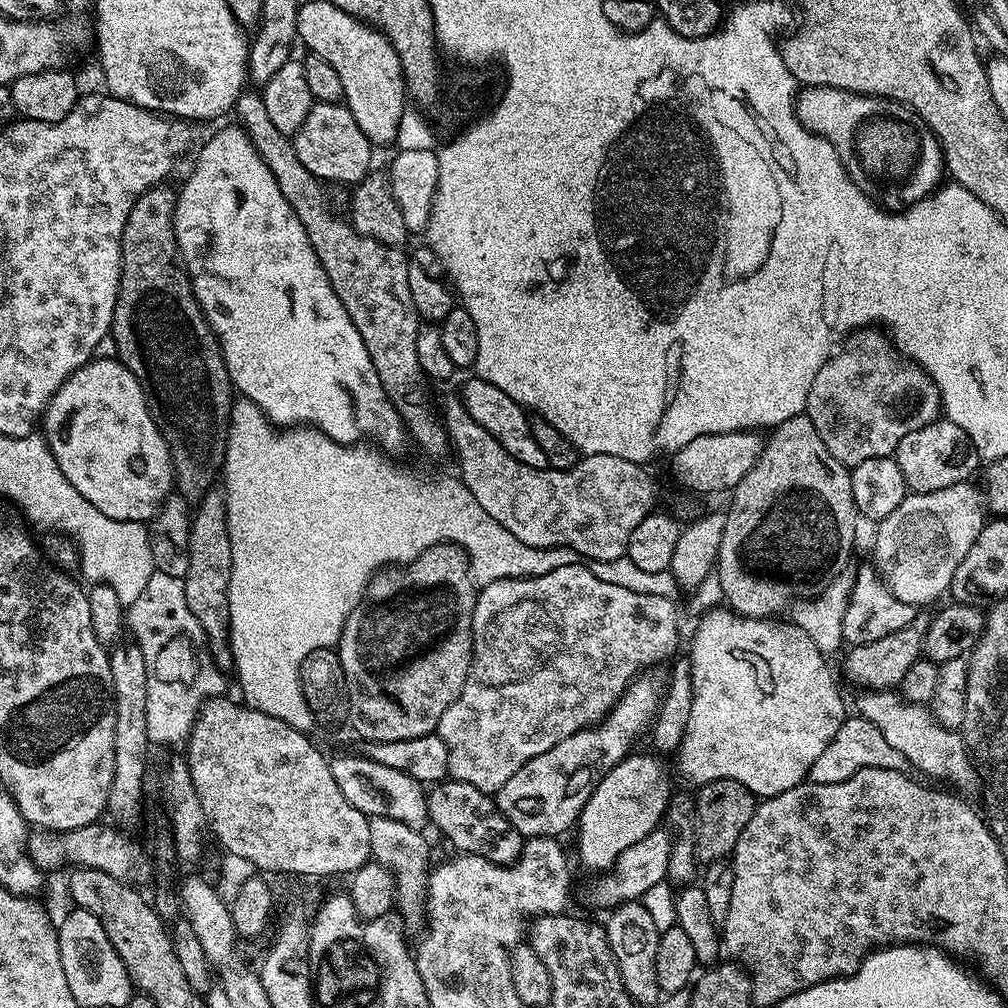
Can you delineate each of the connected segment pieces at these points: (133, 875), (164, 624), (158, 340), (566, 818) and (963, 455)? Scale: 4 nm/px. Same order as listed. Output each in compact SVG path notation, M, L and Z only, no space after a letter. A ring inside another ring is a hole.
M97 822L75 828L69 832L50 832L36 830L28 838L28 856L34 866L45 874L56 872L59 868L69 866L77 868L93 868L110 874L110 878L118 878L124 884L144 886L148 879L153 879L153 865L149 857L143 856L122 833L119 827L111 823ZM116 827L116 828L111 828ZM68 864L68 865L67 865Z
M155 571L138 599L125 611L125 627L131 632L145 663L156 656L156 644L168 644L168 640L184 640L184 644L196 644L196 640L205 638L205 631L199 625L186 603L183 580Z
M161 182L155 184L153 188L147 188L138 198L138 202L134 202L134 210L130 210L130 218L126 218L126 226L122 230L122 242L120 243L120 285L118 286L116 305L114 306L114 314L112 315L110 340L116 343L115 359L124 364L126 370L130 370L130 374L134 374L134 378L138 378L140 389L143 390L144 397L146 398L148 413L154 418L154 426L158 426L158 430L170 450L172 479L174 481L175 491L186 501L199 502L208 493L209 488L213 487L215 480L212 479L215 476L217 479L224 462L224 446L228 439L228 417L232 414L234 389L232 380L229 378L228 371L224 365L224 355L220 352L220 342L212 332L212 328L208 324L204 312L200 309L196 295L192 293L192 282L189 280L188 273L184 271L181 261L178 259L176 235L172 229L172 219L174 218L178 192L175 187L167 188L168 186L167 183Z
M641 674L628 685L618 702L604 719L591 728L583 728L570 738L562 738L558 746L530 758L518 774L512 775L506 786L494 793L498 810L525 838L530 836L559 837L580 819L580 811L586 806L590 794L600 777L605 776L620 760L633 751L632 743L651 729L660 709L662 684L649 674Z
M938 418L918 430L910 430L910 434L898 442L894 459L898 462L898 470L902 470L906 486L912 492L946 490L946 486L971 481L976 467L978 472L982 464L982 457L970 442L966 430L947 418Z

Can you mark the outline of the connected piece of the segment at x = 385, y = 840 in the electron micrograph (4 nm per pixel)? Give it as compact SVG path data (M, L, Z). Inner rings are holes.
M374 816L369 819L370 850L375 863L392 872L396 879L396 904L399 915L403 916L409 925L419 925L422 920L422 909L426 899L428 886L428 844L424 841L424 832L418 828L406 826L406 822L394 822L394 818Z

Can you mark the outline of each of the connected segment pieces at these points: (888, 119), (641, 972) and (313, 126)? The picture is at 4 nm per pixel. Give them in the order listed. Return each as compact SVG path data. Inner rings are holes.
M808 86L795 97L794 111L796 119L801 120L805 128L824 136L832 143L850 178L877 204L889 210L903 210L940 187L946 172L940 144L922 117L917 116L907 104L885 100L883 96L863 96L837 88Z
M641 902L617 904L611 909L609 916L612 917L606 921L607 940L613 958L616 959L626 994L637 1006L652 1003L655 1005L662 996L654 970L661 933L659 928L654 926L652 917Z
M343 102L313 103L310 114L306 114L306 122L302 122L302 126L294 133L292 145L302 166L306 166L306 170L310 170L310 174L314 174L322 182L328 183L329 180L332 184L355 186L369 175L371 168L368 167L372 164L374 146L366 138L366 134L362 134L358 122L354 122L354 114L350 114L348 105Z

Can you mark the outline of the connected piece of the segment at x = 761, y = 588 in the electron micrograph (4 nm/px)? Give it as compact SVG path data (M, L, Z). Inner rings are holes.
M807 414L776 425L769 436L772 437L764 440L762 454L750 474L730 493L732 505L726 508L722 546L718 546L714 565L714 574L722 586L723 603L740 616L755 620L779 617L801 598L819 596L834 577L849 567L858 521L852 473L826 450L826 442L822 442Z

